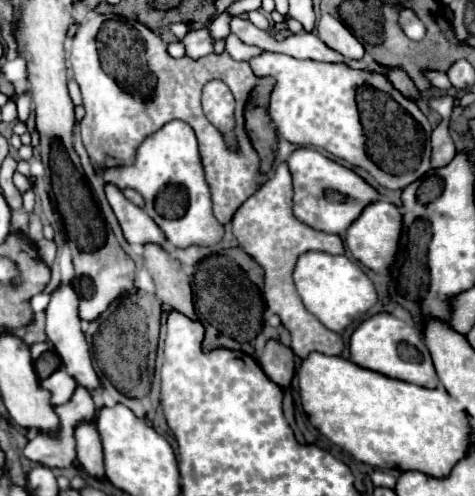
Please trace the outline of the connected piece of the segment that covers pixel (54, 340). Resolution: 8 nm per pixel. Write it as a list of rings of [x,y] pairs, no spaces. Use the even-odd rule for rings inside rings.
[[[58,285],[52,293],[50,293],[50,305],[46,309],[46,335],[48,341],[56,347],[58,355],[62,357],[68,373],[76,379],[78,385],[88,387],[90,391],[94,391],[100,381],[96,377],[96,371],[92,367],[92,359],[90,359],[90,349],[88,349],[88,341],[80,329],[80,317],[78,317],[78,295],[74,291],[72,285]]]

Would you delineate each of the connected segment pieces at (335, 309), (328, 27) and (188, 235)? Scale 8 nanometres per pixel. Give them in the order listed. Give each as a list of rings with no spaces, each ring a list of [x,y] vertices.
[[[308,251],[300,255],[294,271],[296,289],[306,309],[330,331],[344,333],[352,323],[362,321],[370,307],[378,301],[378,293],[368,275],[346,255],[330,255],[322,251]]]
[[[322,13],[316,29],[318,29],[318,37],[328,47],[338,51],[340,55],[344,55],[348,59],[362,59],[364,57],[362,43],[338,19],[334,19],[330,13]]]
[[[170,121],[154,135],[150,135],[136,153],[136,163],[130,167],[116,167],[104,171],[104,181],[116,185],[120,191],[130,187],[146,201],[146,213],[166,233],[174,247],[212,247],[224,235],[224,225],[212,213],[212,199],[204,183],[204,169],[200,165],[198,149],[194,149],[194,129],[184,121]]]

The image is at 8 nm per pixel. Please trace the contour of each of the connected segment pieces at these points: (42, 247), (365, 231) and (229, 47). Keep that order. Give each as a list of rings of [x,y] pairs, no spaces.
[[[42,239],[42,241],[36,243],[36,247],[38,247],[38,253],[40,253],[42,261],[44,261],[46,265],[52,265],[52,261],[54,261],[54,257],[56,257],[56,245],[54,245],[52,241],[48,241],[48,239]]]
[[[376,201],[368,205],[362,211],[362,215],[350,225],[346,235],[346,247],[364,267],[376,273],[390,275],[390,267],[396,259],[398,245],[400,245],[400,233],[402,233],[402,211],[388,201]]]
[[[230,33],[228,39],[226,39],[226,51],[228,51],[236,61],[248,61],[248,59],[252,59],[252,57],[256,57],[256,55],[262,53],[260,47],[252,47],[252,45],[242,43],[234,33]]]

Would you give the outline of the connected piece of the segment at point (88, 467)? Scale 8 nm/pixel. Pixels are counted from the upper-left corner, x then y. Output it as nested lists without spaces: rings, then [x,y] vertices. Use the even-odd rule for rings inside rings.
[[[82,421],[74,429],[76,437],[76,459],[84,467],[84,471],[92,477],[104,477],[102,463],[102,443],[96,431],[94,421]]]

